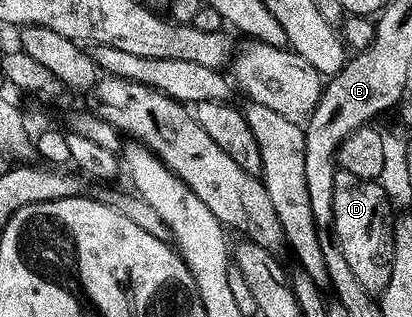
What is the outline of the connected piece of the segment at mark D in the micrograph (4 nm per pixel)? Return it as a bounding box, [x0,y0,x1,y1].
[332,170,392,293]

